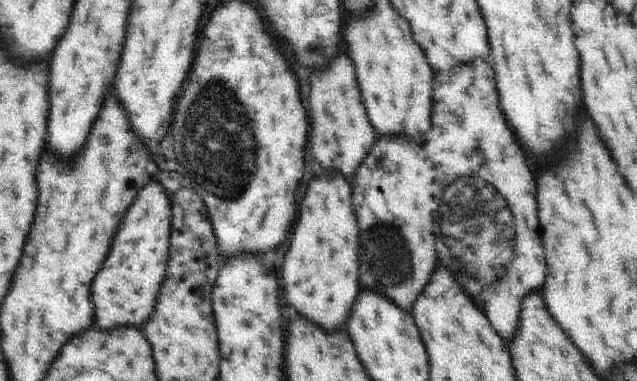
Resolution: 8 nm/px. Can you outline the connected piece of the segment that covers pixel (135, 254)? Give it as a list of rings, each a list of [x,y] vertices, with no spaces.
[[[150,182],[134,200],[122,220],[110,254],[92,282],[92,300],[96,306],[96,326],[110,330],[116,326],[142,326],[154,312],[158,290],[166,278],[170,262],[170,198],[160,182]]]

